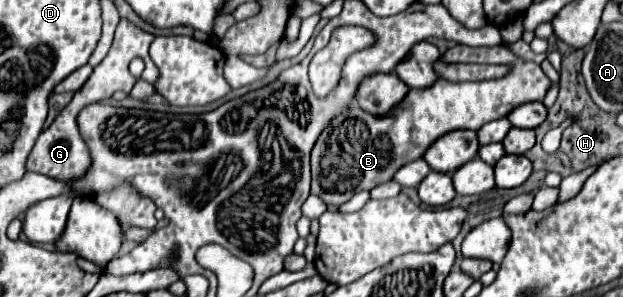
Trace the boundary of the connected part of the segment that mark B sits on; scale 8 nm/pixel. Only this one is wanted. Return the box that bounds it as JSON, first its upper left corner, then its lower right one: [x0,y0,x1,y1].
[312,45,552,205]

